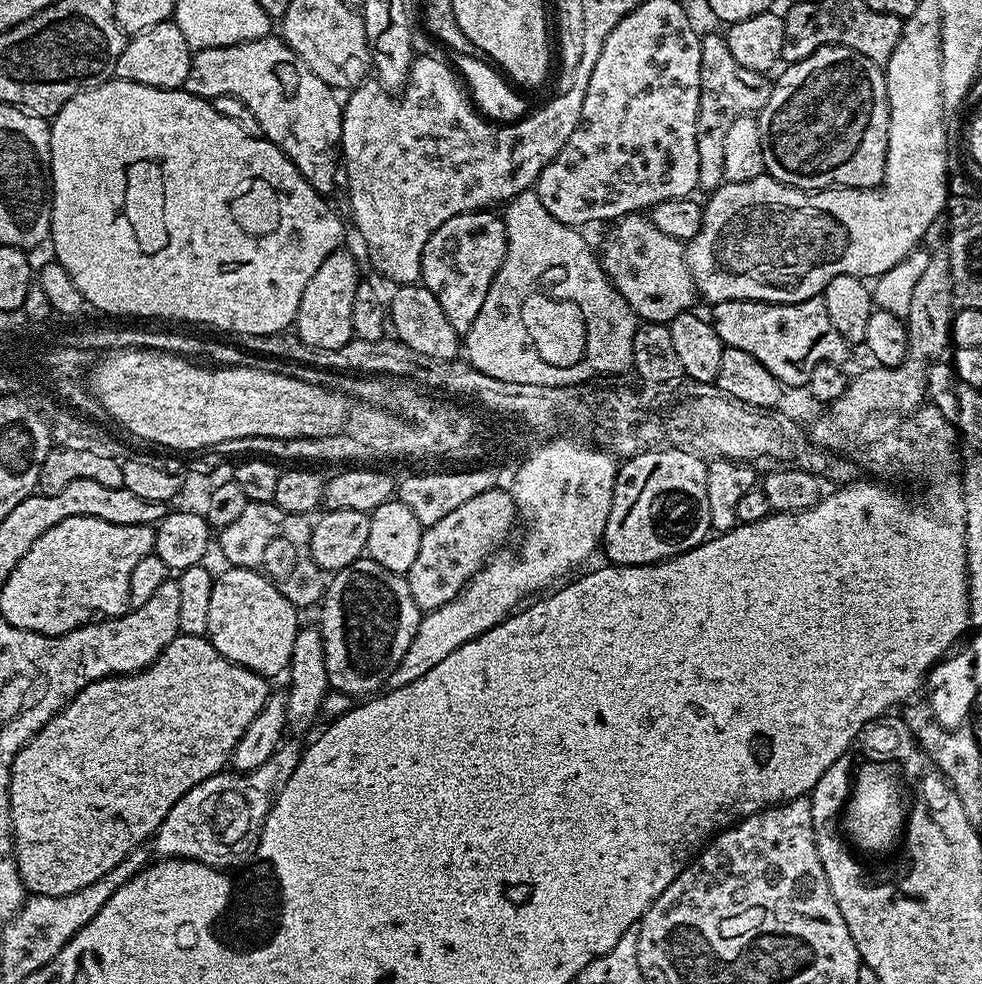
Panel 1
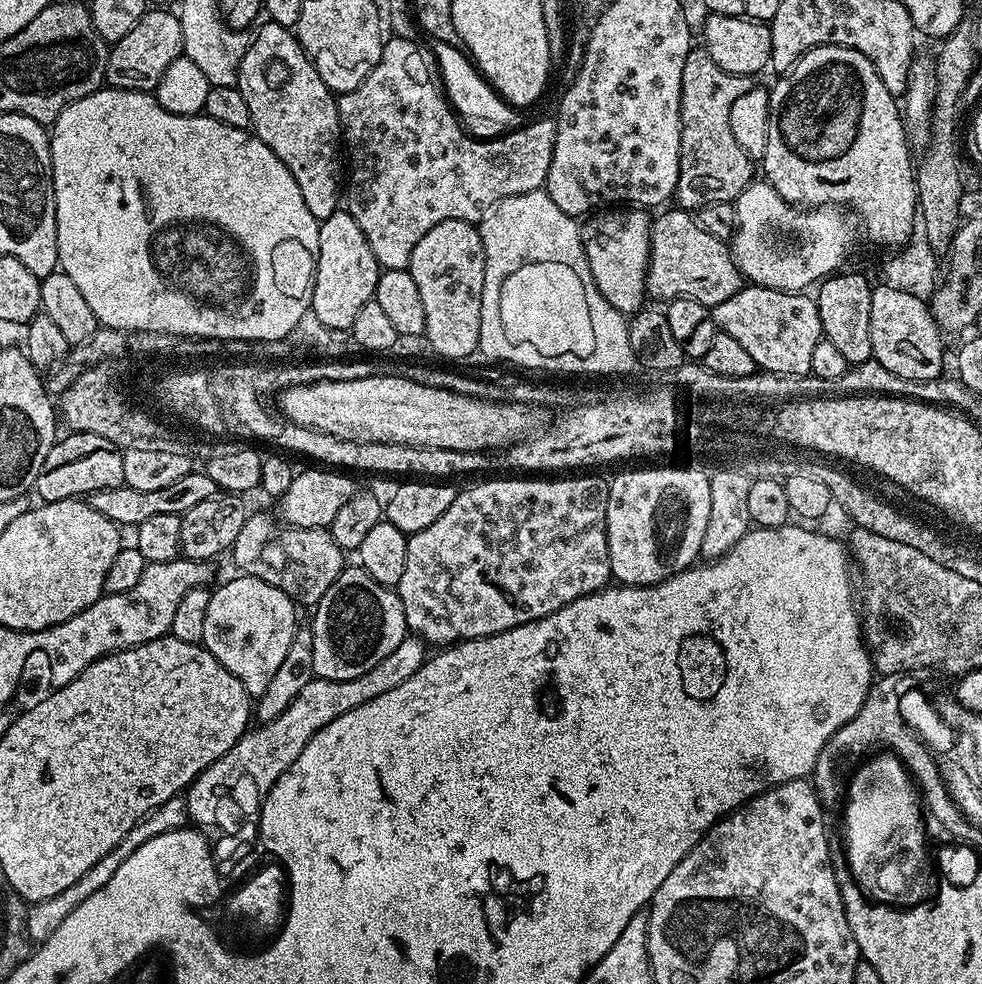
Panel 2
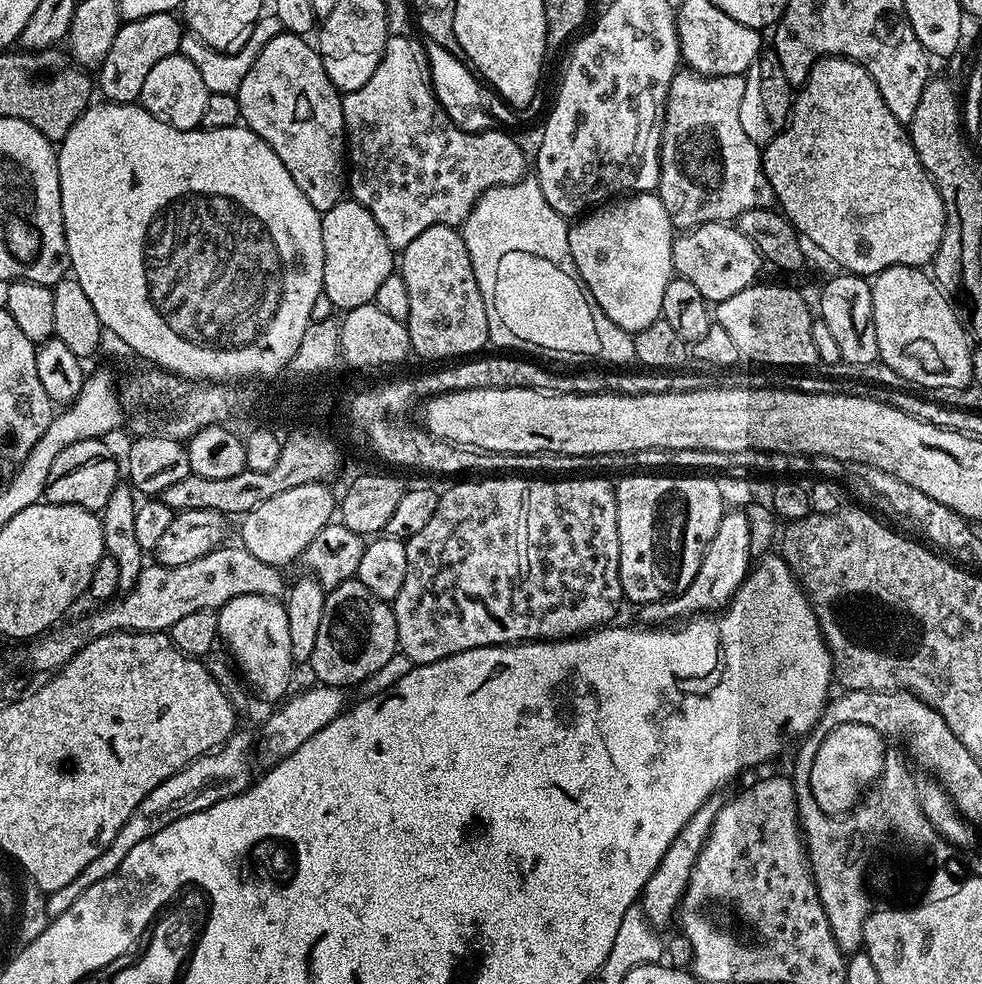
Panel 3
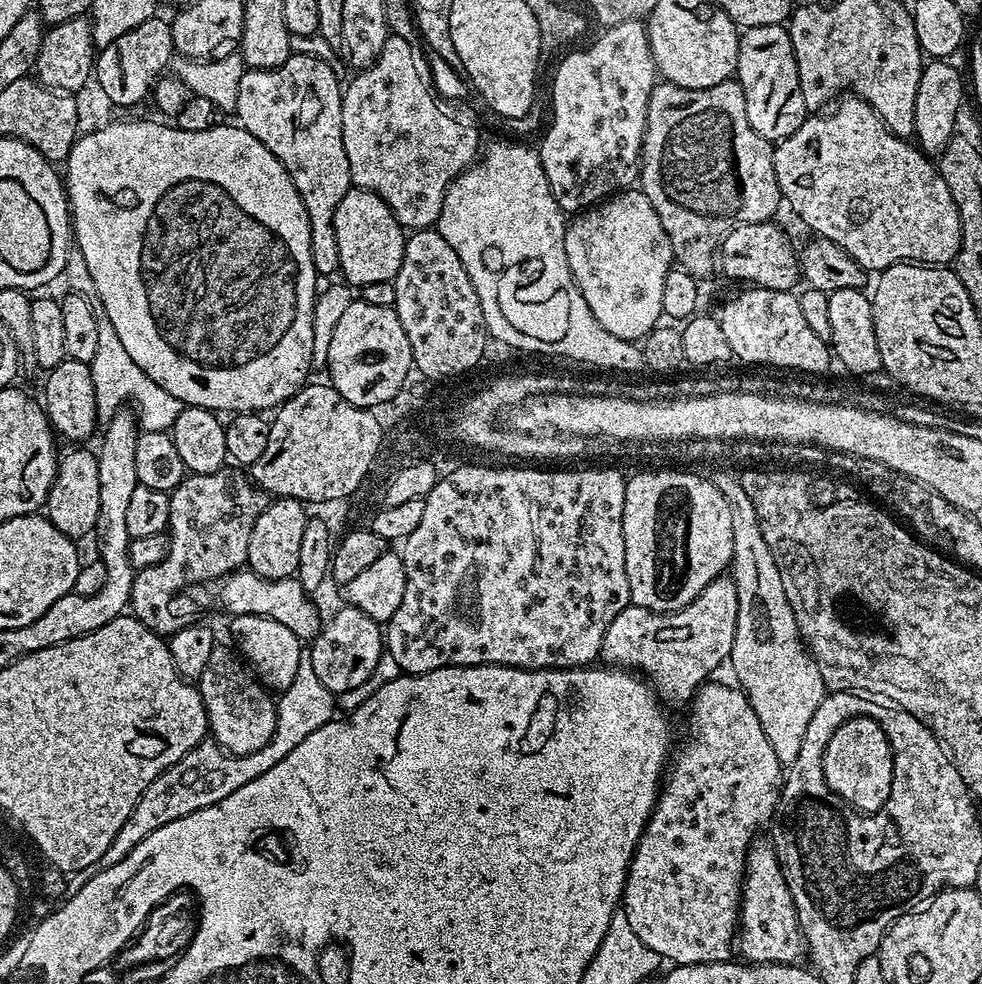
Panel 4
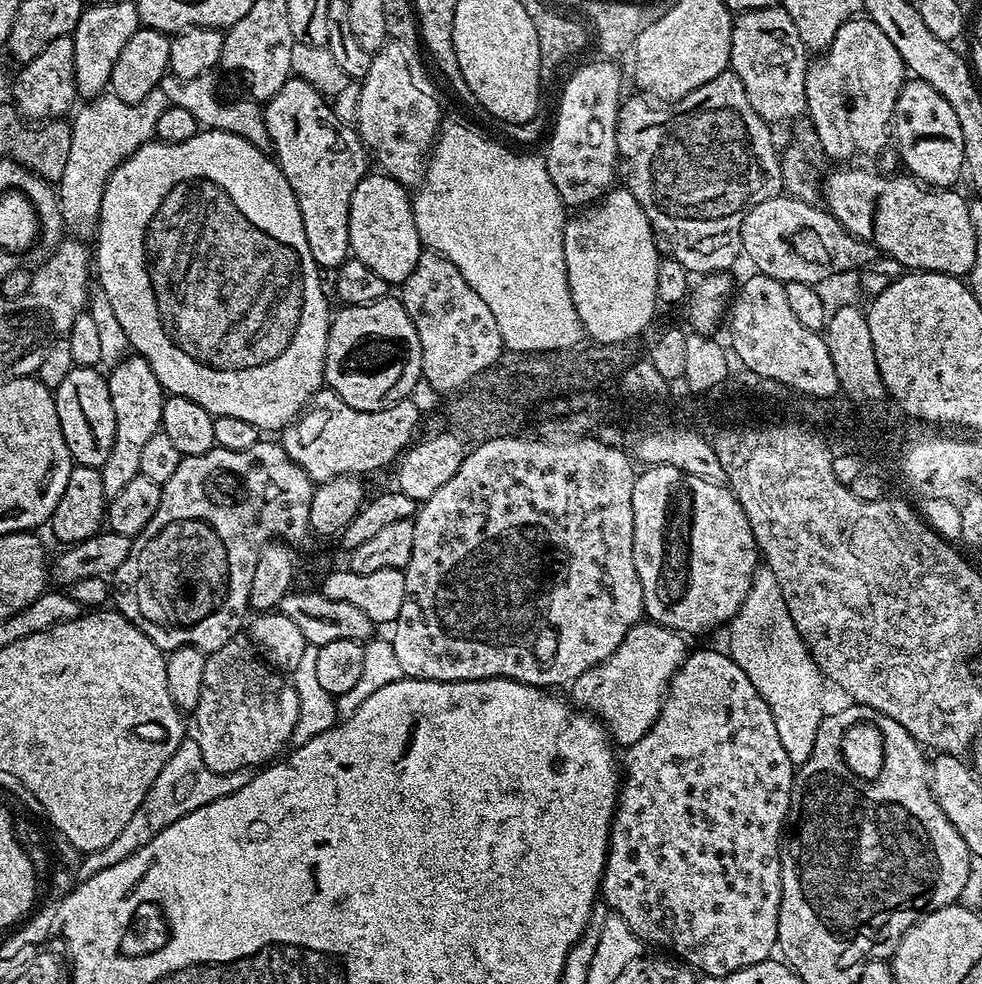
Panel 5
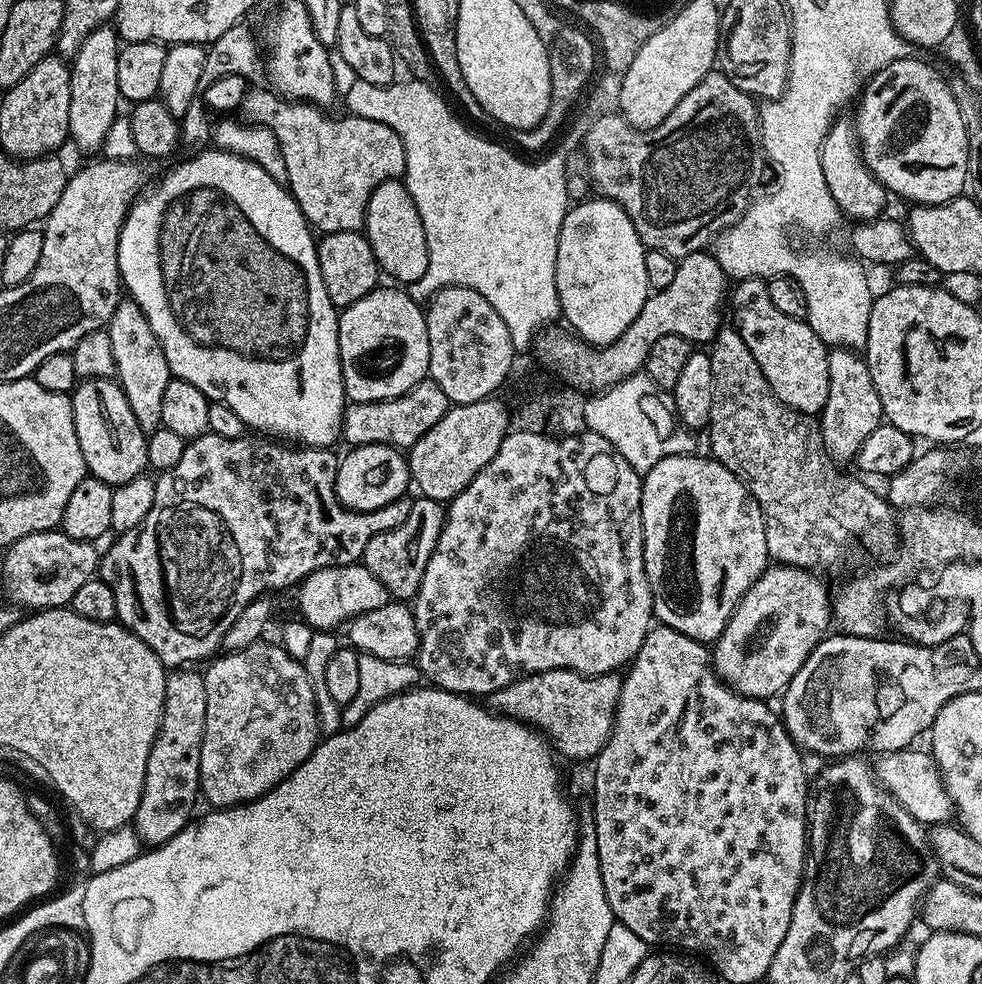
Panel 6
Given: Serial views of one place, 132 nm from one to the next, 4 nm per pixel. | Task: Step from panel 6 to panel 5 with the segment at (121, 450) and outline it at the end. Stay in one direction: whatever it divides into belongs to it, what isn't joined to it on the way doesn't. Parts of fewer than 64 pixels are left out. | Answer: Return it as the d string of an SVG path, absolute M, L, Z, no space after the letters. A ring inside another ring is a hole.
M74 367L62 386L54 390L58 422L62 426L62 438L70 450L73 461L82 468L104 467L114 446L114 406L110 402L110 390L105 373L96 368Z

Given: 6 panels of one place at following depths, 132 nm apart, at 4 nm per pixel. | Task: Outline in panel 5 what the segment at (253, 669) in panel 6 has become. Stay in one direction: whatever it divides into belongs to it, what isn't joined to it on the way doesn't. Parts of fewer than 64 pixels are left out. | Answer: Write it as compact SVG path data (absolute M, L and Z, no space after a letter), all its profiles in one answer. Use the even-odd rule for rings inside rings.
M243 638L231 640L226 642L226 646L208 656L206 674L202 674L202 698L198 698L198 706L194 713L194 739L202 750L202 759L206 761L206 766L210 766L210 770L221 774L237 772L243 768L256 770L273 763L285 751L298 722L300 703L295 684L259 656L260 661L256 657L257 649L248 640L247 642Z

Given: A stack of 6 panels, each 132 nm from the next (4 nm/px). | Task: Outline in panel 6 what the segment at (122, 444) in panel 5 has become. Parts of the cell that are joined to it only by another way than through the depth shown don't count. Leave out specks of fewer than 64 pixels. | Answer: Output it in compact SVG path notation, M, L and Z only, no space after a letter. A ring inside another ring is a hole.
M130 298L121 299L106 325L106 331L110 350L114 350L115 379L130 402L130 410L134 410L134 418L138 418L138 426L142 426L145 434L155 432L161 427L162 394L166 394L166 386L174 378L166 354L162 354L162 346L158 338L154 338L146 314L142 314L140 307Z

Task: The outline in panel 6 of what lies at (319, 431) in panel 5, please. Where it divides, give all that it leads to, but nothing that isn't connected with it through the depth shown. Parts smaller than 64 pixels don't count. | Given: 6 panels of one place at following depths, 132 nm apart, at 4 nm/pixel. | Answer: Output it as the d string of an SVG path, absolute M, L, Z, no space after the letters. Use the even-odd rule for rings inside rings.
M430 378L414 385L406 394L378 402L349 403L344 409L342 440L345 445L388 444L392 448L407 450L426 434L449 410L446 394Z

